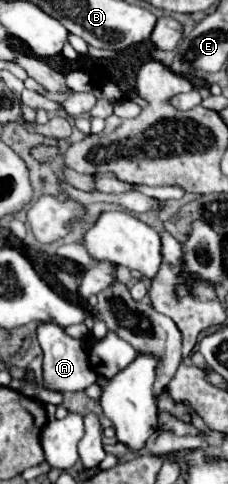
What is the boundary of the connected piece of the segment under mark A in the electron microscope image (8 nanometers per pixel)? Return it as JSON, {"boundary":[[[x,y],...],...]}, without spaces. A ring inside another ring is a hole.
{"boundary":[[[41,322],[37,326],[37,340],[43,350],[43,382],[47,390],[53,392],[79,392],[95,384],[97,372],[89,368],[87,358],[87,344],[83,340],[75,340],[65,334],[65,330],[55,322]]]}

